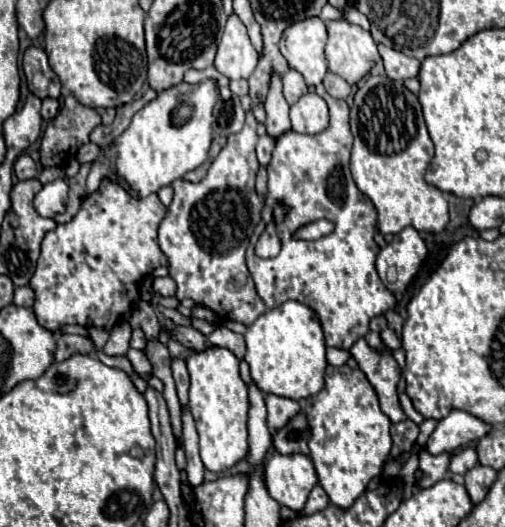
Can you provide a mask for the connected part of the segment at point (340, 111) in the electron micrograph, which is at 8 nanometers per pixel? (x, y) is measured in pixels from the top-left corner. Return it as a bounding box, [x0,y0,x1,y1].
[247,85,397,351]

